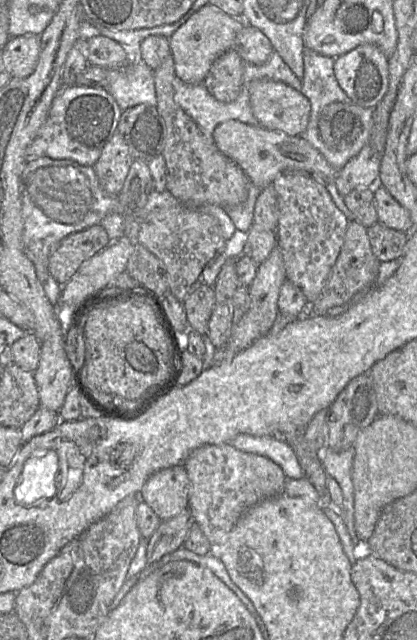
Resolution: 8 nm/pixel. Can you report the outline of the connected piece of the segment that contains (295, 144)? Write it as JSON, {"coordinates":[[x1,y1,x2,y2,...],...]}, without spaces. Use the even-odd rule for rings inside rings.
{"coordinates":[[227,120,215,128,213,139,217,148,242,168,250,183,261,189,270,186,282,173,304,173,329,184,340,171,334,169,305,138,290,136,282,131,272,131,238,120]]}

